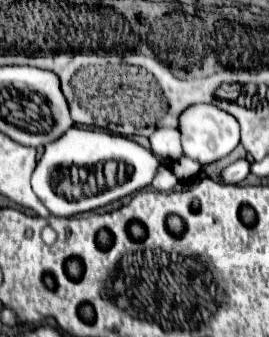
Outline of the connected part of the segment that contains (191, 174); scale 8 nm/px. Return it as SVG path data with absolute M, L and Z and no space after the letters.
M183 154L178 161L171 162L167 166L178 178L178 181L184 181L184 183L192 183L194 179L198 179L202 167L200 163L194 163L188 155Z

